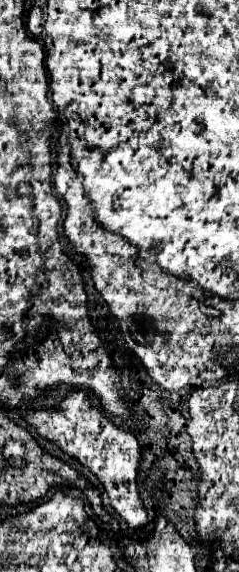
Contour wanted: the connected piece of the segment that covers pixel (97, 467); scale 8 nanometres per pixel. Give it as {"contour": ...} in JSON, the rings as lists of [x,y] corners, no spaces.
{"contour":[[[70,393],[54,411],[28,411],[26,419],[38,429],[44,439],[58,443],[64,453],[76,457],[100,479],[110,497],[110,505],[132,529],[140,529],[148,523],[148,513],[138,495],[140,443],[132,433],[126,433],[124,429],[116,427],[102,411],[94,409],[86,393]]]}

